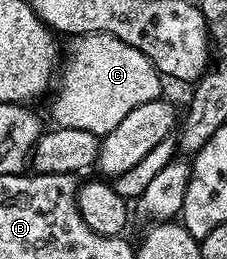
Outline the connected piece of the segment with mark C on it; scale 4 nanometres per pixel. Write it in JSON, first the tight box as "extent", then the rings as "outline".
{"extent":[53,33,163,138],"outline":[[[83,33],[72,38],[69,54],[64,54],[56,82],[57,94],[53,97],[53,117],[63,129],[91,131],[97,138],[115,131],[119,122],[135,107],[158,100],[162,96],[163,78],[143,55],[123,39],[106,33]]]}

